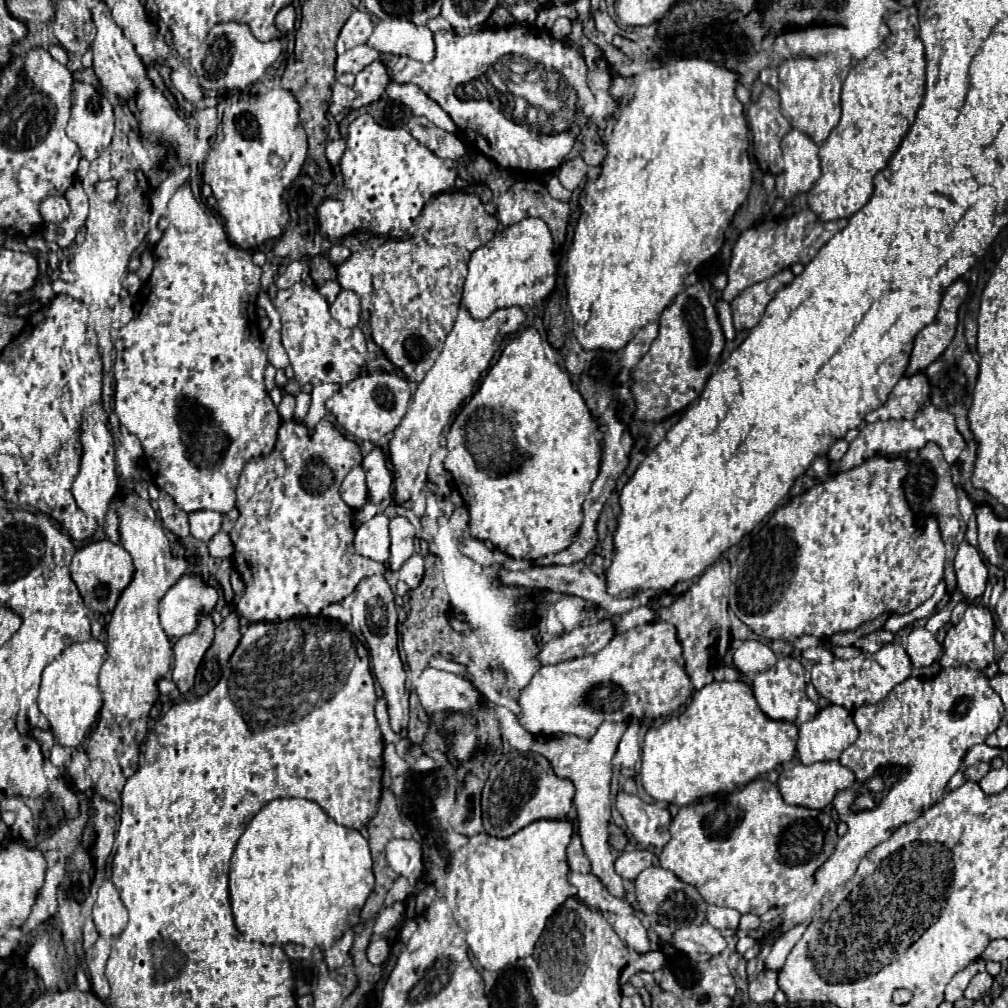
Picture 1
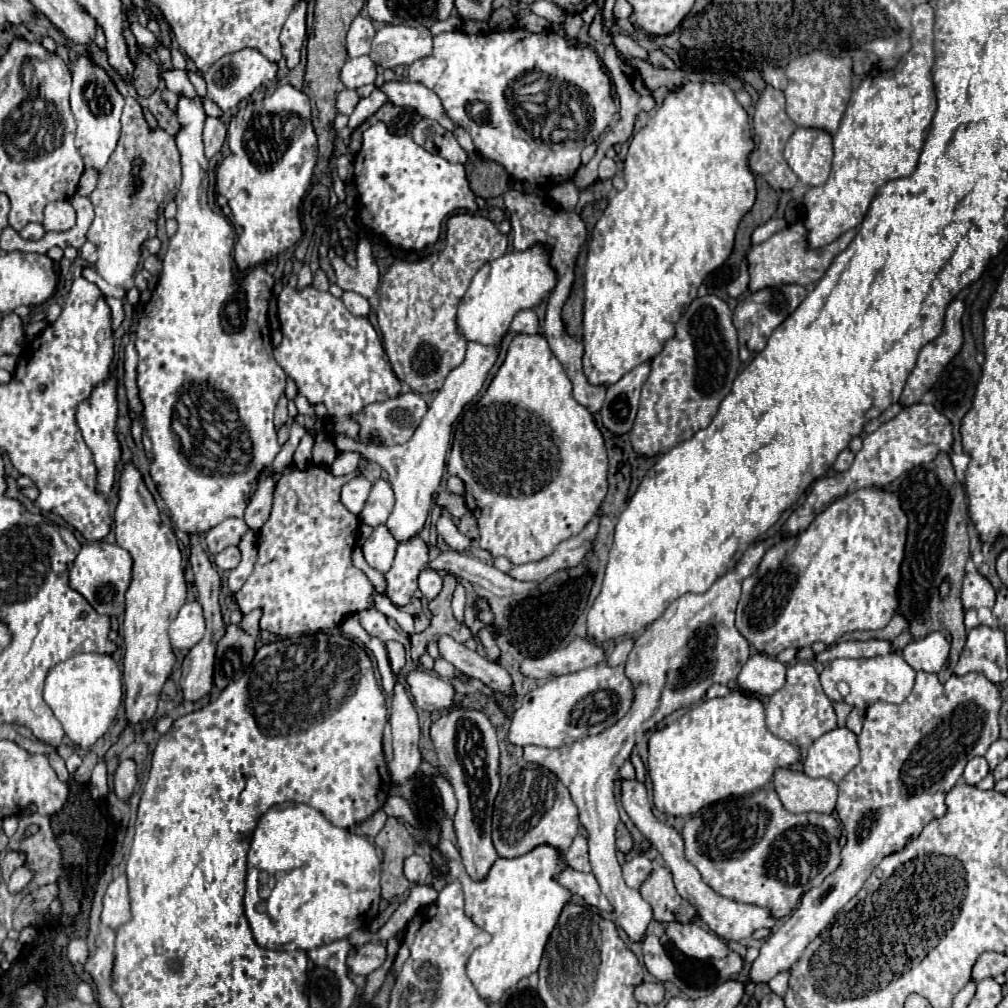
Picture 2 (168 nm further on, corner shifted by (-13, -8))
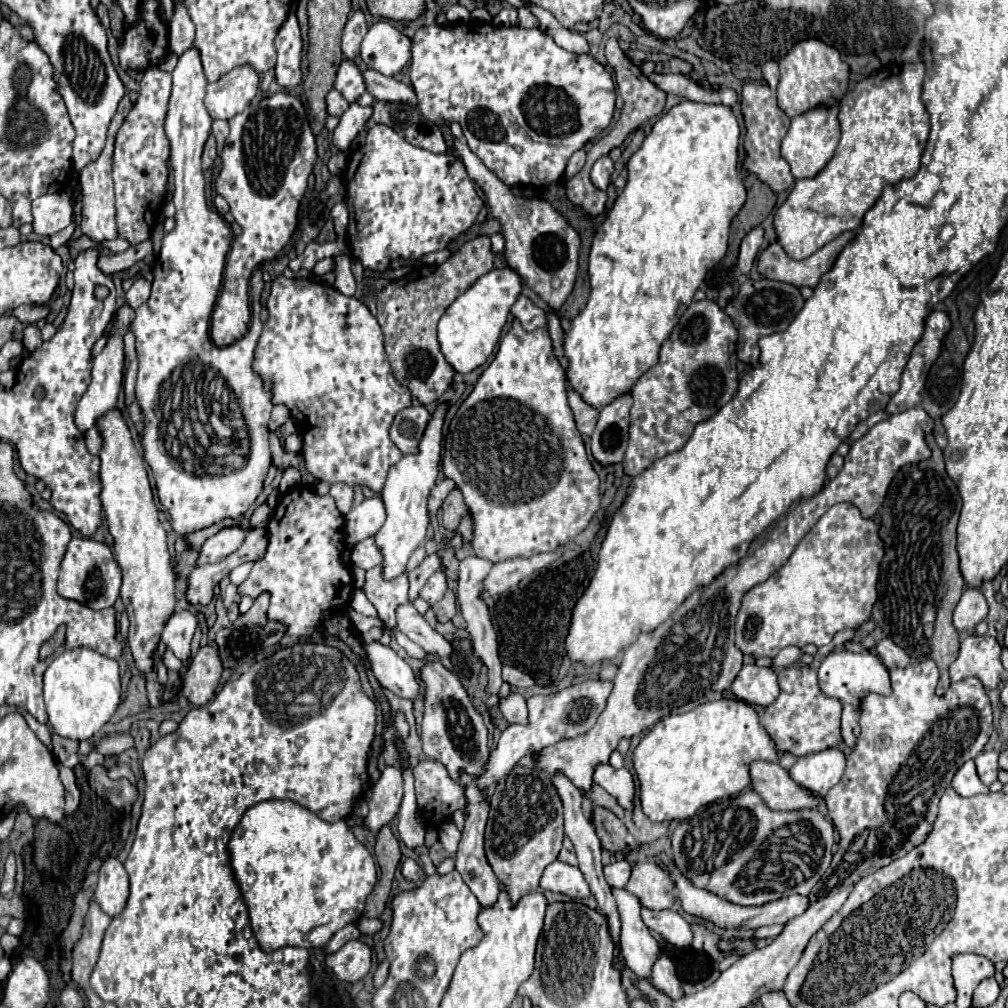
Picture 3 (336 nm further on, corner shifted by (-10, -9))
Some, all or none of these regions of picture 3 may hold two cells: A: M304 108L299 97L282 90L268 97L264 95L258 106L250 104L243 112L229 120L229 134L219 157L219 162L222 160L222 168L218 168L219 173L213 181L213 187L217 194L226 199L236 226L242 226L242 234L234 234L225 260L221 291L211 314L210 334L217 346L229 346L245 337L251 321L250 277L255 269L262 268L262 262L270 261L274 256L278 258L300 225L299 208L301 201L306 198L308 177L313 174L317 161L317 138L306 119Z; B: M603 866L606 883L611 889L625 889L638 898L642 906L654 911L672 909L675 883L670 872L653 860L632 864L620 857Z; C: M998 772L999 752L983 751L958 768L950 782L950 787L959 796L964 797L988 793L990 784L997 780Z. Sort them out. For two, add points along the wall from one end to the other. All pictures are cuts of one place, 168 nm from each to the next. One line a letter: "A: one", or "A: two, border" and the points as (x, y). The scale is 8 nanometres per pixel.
A: one
B: two, border (633, 864), (625, 883), (625, 888)
C: two, border (973, 760), (979, 779), (988, 787)

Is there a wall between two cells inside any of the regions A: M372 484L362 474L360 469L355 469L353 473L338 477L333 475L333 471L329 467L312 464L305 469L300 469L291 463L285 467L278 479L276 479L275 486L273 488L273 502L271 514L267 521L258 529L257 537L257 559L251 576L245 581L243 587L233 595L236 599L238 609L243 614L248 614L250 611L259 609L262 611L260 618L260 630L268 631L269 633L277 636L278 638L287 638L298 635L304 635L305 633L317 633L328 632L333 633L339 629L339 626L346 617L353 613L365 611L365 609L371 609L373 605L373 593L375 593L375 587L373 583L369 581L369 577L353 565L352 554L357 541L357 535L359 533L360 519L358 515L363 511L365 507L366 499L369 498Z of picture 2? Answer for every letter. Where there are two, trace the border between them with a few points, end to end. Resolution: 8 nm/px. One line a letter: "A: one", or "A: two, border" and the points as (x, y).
A: two, border (361, 475), (359, 474), (351, 478), (340, 489), (339, 493), (340, 502), (357, 515)

